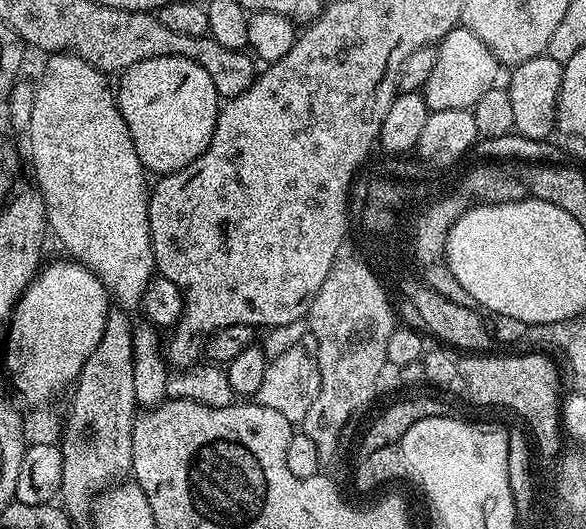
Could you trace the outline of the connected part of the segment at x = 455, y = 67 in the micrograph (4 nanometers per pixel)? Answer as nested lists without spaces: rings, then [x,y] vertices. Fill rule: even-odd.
[[[455,26],[446,33],[445,38],[436,44],[437,56],[435,69],[431,69],[431,77],[427,77],[423,94],[430,112],[447,109],[472,109],[479,97],[487,93],[498,82],[499,64],[491,49],[471,33],[471,29]]]

